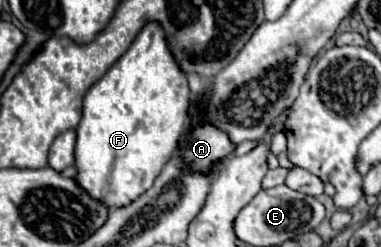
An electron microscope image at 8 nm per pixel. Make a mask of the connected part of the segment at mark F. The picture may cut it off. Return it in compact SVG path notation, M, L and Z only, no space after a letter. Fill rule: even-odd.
M147 22L129 50L85 94L83 118L77 126L75 144L75 164L79 170L77 182L89 190L93 198L101 198L101 202L109 202L109 206L127 206L133 202L133 198L149 190L157 174L173 156L177 138L181 136L187 120L189 102L191 90L187 84L187 74L177 64L163 26L159 22Z

